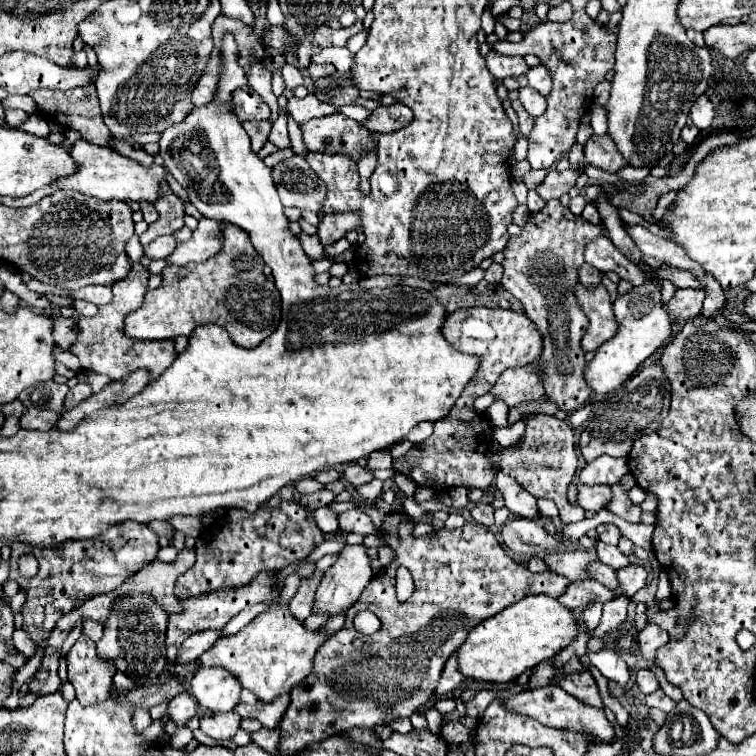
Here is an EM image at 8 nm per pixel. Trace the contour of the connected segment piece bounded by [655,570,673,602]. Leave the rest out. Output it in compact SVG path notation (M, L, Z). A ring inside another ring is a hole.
M661 570L661 574L659 574L659 586L657 586L657 600L659 602L663 602L663 600L667 600L667 598L671 598L673 594L671 594L671 582L669 582L669 578L667 578L667 574Z

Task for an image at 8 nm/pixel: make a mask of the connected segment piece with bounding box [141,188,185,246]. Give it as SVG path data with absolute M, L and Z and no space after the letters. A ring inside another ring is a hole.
M167 188L165 194L167 194L165 198L161 198L159 202L153 204L157 208L157 212L159 212L159 220L153 222L153 224L149 224L147 232L141 234L141 244L143 246L147 246L157 236L173 234L175 230L183 228L183 216L185 214L179 214L179 198L175 194L171 194L169 188Z

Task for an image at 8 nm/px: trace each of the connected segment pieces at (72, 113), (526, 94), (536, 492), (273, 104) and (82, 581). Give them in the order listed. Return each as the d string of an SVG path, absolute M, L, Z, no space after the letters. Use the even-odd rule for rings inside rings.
M94 84L85 87L76 87L65 92L59 90L37 90L31 94L33 100L37 102L37 110L45 114L45 118L51 118L53 122L61 126L71 126L83 134L83 140L95 142L99 146L109 146L109 130L103 122L101 108L99 108L99 98Z
M521 88L519 90L519 100L521 100L521 104L523 104L523 108L531 114L531 116L541 116L543 112L545 112L545 106L547 106L547 100L539 94L539 92L535 92L533 88Z
M531 414L525 420L525 434L523 440L511 448L503 448L493 440L491 448L501 454L501 472L515 478L529 494L537 498L551 498L557 508L563 522L579 522L585 518L585 510L571 506L567 502L567 486L573 482L573 476L579 466L579 454L577 454L577 440L575 430L567 424L563 424L557 418L545 416L545 414Z
M251 58L249 68L247 68L247 82L269 104L271 120L275 120L279 114L279 106L277 106L277 98L271 92L271 72L263 66L259 58Z
M119 522L119 526L111 526L107 534L99 538L89 538L87 542L63 542L63 546L53 546L51 550L43 550L43 546L23 546L15 542L11 546L11 574L9 578L19 582L21 590L27 592L27 600L23 604L23 630L29 634L33 642L39 642L49 636L57 620L79 608L87 598L95 594L111 592L125 582L127 576L139 572L145 564L155 560L159 550L157 534L139 522ZM21 554L31 554L39 562L39 572L33 578L25 578L19 574L17 560Z

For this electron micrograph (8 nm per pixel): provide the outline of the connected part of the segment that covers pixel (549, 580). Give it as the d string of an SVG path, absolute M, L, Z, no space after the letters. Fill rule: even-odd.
M389 514L385 518L385 526L381 528L381 536L395 550L397 558L393 564L383 568L383 572L377 572L373 576L359 602L355 602L355 606L347 610L345 626L331 638L327 638L327 642L317 650L313 672L299 686L295 686L295 690L291 690L291 704L279 724L279 754L297 754L311 744L323 742L325 738L335 736L343 730L351 730L355 726L373 728L395 718L409 718L431 700L447 658L457 652L457 648L465 642L467 634L477 624L533 594L549 594L553 598L559 598L569 586L569 580L559 574L533 574L519 562L511 560L505 554L503 546L497 542L495 534L487 526L479 526L475 522L465 522L465 526L459 530L443 528L427 536L413 536L413 520L409 516ZM399 566L405 566L415 582L415 592L407 602L399 602L395 596L395 572ZM361 610L369 610L381 620L381 628L371 636L359 634L353 626L353 618ZM355 638L367 640L371 644L369 652L355 650Z

